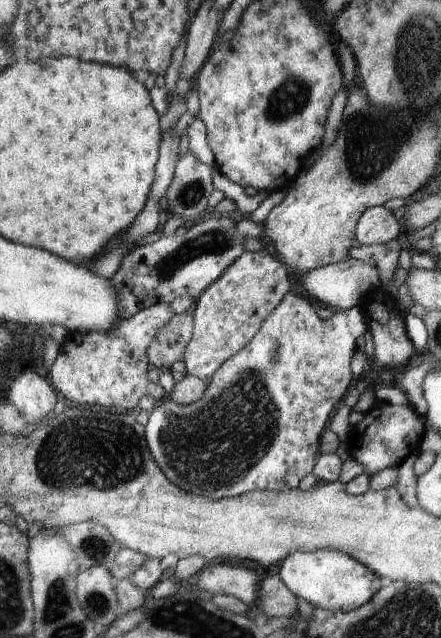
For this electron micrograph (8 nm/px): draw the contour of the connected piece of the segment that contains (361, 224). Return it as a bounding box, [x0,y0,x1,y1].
[355,207,399,245]

